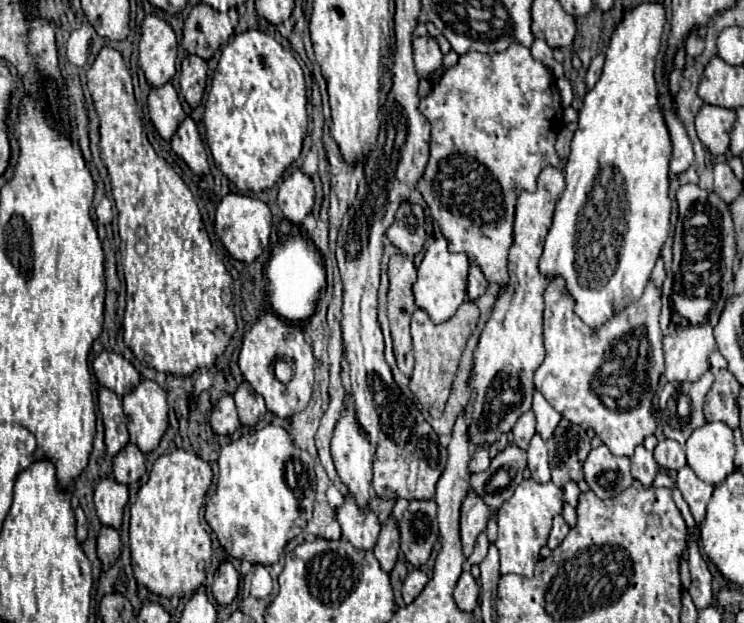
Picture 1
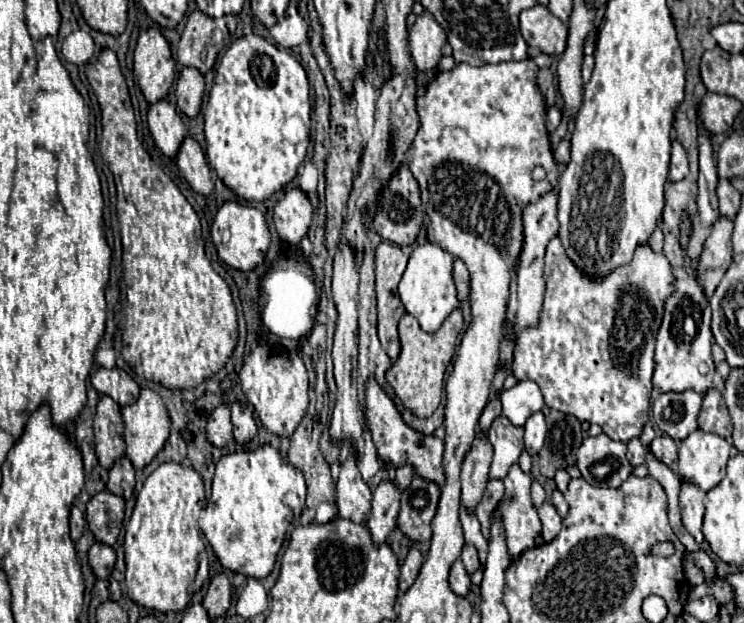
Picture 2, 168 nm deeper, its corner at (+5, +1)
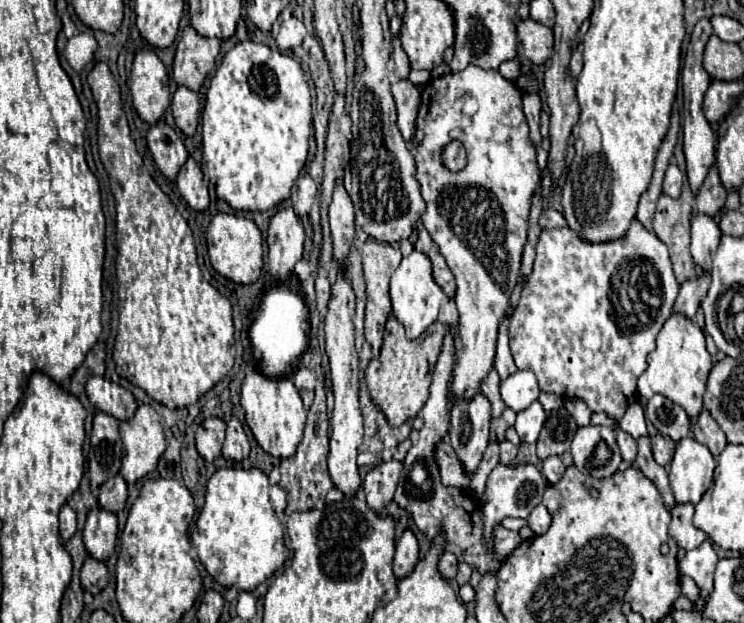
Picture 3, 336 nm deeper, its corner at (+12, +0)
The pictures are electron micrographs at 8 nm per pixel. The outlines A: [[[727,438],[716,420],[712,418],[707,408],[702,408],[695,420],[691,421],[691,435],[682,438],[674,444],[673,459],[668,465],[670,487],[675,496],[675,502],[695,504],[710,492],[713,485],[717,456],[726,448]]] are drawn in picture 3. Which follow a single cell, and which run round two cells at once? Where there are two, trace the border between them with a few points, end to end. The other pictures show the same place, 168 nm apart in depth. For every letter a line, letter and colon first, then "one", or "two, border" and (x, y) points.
A: two, border (692, 434), (695, 439), (702, 443), (716, 457)

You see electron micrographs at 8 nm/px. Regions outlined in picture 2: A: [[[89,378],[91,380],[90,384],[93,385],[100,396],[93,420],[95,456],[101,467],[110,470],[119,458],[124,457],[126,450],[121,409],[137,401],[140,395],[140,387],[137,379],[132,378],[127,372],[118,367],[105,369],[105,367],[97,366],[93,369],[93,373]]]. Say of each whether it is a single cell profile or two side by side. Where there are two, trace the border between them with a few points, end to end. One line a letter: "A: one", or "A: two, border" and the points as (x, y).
A: two, border (100, 396), (103, 394), (110, 396), (122, 407)

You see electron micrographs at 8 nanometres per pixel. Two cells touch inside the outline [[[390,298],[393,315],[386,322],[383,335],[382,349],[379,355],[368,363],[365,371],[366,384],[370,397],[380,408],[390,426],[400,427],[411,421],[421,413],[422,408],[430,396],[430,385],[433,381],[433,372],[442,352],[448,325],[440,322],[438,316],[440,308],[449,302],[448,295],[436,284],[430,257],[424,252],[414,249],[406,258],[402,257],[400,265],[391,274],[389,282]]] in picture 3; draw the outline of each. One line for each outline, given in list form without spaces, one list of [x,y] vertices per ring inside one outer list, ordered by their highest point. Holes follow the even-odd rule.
[[[414,249],[391,274],[389,282],[392,313],[404,325],[406,337],[417,340],[438,319],[440,308],[449,302],[448,295],[436,284],[430,257]]]
[[[393,315],[386,322],[382,349],[379,355],[368,363],[365,371],[370,397],[380,408],[390,426],[400,427],[421,413],[430,396],[433,372],[442,352],[448,325],[436,319],[417,340],[406,337],[404,325]]]

